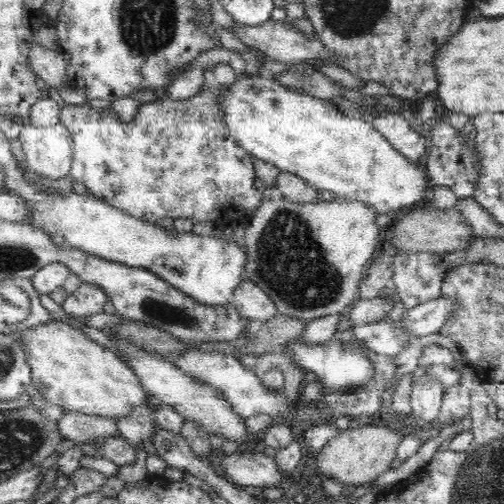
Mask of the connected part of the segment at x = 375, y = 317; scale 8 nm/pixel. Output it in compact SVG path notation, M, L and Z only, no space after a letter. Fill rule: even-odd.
M380 297L374 300L357 299L348 312L348 322L350 326L362 325L366 323L376 323L384 314L396 315L401 310L401 306L390 300L382 300Z

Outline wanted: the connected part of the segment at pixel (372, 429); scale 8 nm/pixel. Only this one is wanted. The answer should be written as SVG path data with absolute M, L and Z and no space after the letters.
M366 422L363 428L339 431L337 436L319 452L316 458L318 471L322 476L332 478L341 484L369 484L380 474L392 468L392 462L396 460L397 448L402 439L403 436L397 430L385 428L379 422L374 424Z

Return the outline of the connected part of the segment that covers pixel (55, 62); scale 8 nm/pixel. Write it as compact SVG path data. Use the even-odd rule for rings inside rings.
M37 38L28 46L28 64L31 65L34 74L44 80L47 88L53 90L62 83L68 84L64 55L42 45Z

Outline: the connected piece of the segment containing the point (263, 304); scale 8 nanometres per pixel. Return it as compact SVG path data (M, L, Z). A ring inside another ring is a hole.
M242 282L234 292L232 303L238 315L250 320L265 323L279 312L266 292L257 288L252 282Z

